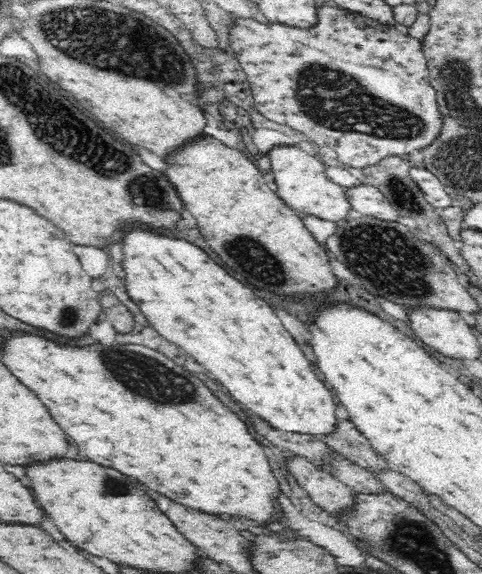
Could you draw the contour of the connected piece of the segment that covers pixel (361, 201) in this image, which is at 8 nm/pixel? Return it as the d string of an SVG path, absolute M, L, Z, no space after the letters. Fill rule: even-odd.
M360 184L346 191L351 206L361 216L371 216L386 222L398 222L399 213L392 207L388 197L377 188L369 184Z

